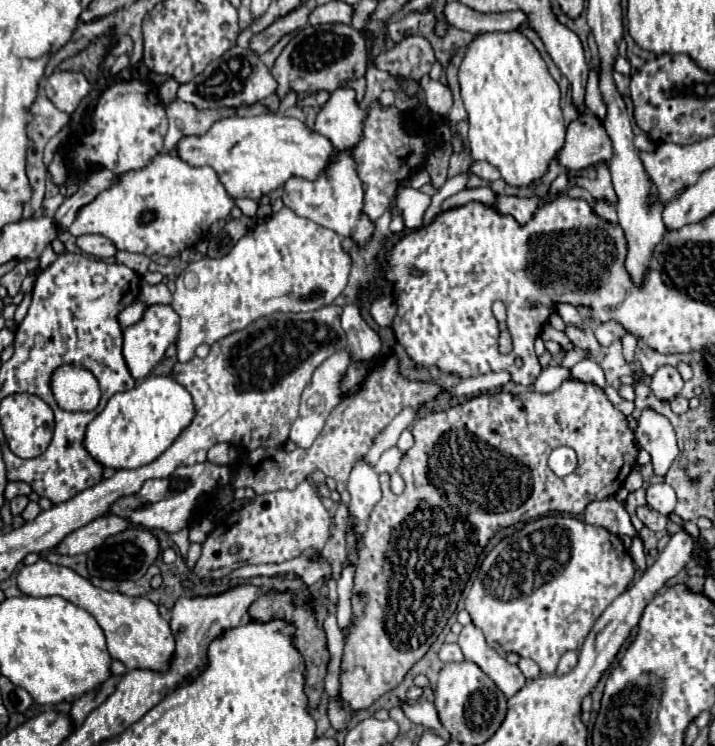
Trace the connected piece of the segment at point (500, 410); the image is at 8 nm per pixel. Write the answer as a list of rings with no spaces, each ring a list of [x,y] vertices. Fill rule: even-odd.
[[[564,380],[562,386],[554,392],[548,394],[540,394],[536,390],[528,390],[522,392],[518,396],[510,394],[510,392],[494,392],[494,394],[480,394],[472,400],[466,400],[464,404],[458,404],[446,412],[432,412],[424,418],[420,418],[414,428],[414,446],[404,454],[400,466],[398,466],[398,474],[404,478],[406,482],[406,490],[396,496],[390,490],[390,476],[388,474],[380,474],[380,486],[382,486],[382,500],[374,506],[372,514],[370,514],[370,522],[368,522],[368,530],[362,538],[362,550],[360,550],[360,558],[358,558],[358,566],[356,566],[356,576],[354,576],[354,588],[352,588],[352,626],[348,628],[348,636],[346,636],[346,646],[344,646],[344,658],[342,658],[342,668],[340,668],[340,700],[344,702],[344,706],[350,712],[358,712],[358,710],[366,710],[374,700],[378,700],[382,694],[394,690],[404,676],[408,674],[408,670],[428,652],[428,648],[432,646],[432,642],[438,638],[438,624],[440,628],[446,626],[448,618],[454,614],[458,598],[462,594],[462,588],[468,582],[468,570],[466,564],[468,562],[478,562],[478,556],[482,554],[484,546],[488,544],[488,540],[506,526],[512,526],[516,522],[528,522],[532,518],[544,516],[546,512],[572,512],[572,514],[580,514],[584,512],[584,508],[592,502],[592,500],[602,500],[608,496],[614,496],[620,486],[624,484],[626,476],[630,474],[638,450],[634,446],[634,436],[630,432],[630,428],[626,426],[626,418],[624,414],[614,408],[614,404],[608,400],[606,392],[590,382],[582,382],[582,380]],[[558,446],[568,446],[572,450],[576,450],[578,454],[578,468],[576,472],[560,478],[556,476],[550,468],[548,468],[548,456],[554,448]]]

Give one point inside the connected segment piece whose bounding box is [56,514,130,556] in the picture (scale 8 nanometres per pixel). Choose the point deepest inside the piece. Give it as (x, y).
(88, 537)

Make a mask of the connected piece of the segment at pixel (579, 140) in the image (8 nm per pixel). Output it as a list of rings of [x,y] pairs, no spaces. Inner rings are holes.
[[[584,114],[568,126],[566,144],[558,154],[558,162],[568,170],[582,170],[612,160],[612,142],[602,122],[592,114]]]

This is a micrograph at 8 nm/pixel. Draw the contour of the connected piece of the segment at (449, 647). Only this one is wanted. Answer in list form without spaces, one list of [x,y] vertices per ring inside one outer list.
[[[444,644],[440,650],[440,660],[442,662],[464,662],[464,654],[458,644]]]

